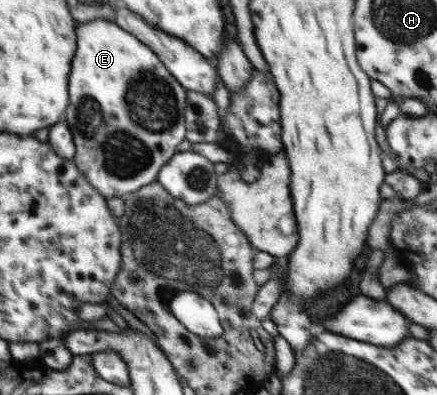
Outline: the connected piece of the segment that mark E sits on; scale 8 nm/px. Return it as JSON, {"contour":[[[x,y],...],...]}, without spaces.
{"contour":[[[103,19],[76,24],[76,52],[73,58],[73,67],[71,67],[70,71],[69,109],[65,111],[65,121],[67,121],[75,141],[76,154],[73,157],[73,161],[77,165],[79,172],[107,200],[112,197],[122,197],[125,194],[133,193],[144,185],[155,182],[161,167],[164,167],[171,159],[170,157],[178,151],[177,145],[186,139],[184,112],[188,90],[171,75],[171,72],[157,55],[153,53],[152,49],[149,49],[141,40],[138,40],[128,31],[121,29],[114,21],[103,21]]]}

